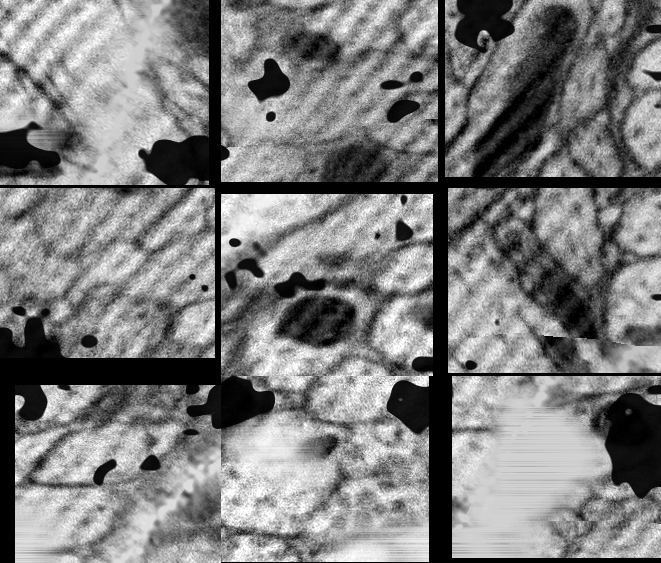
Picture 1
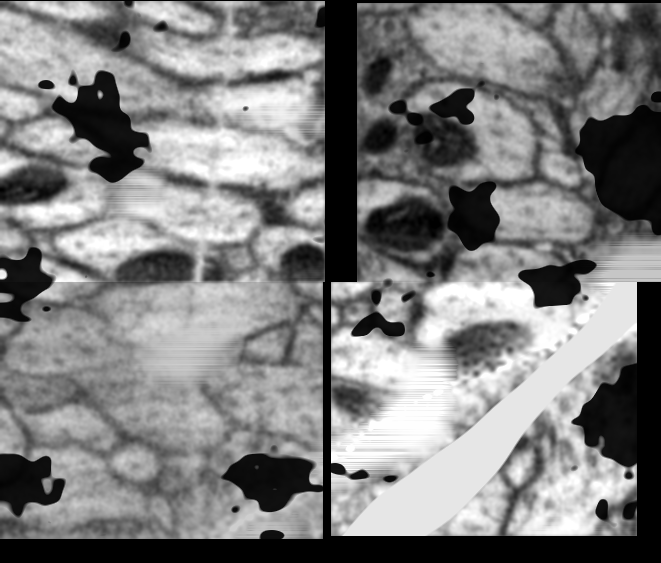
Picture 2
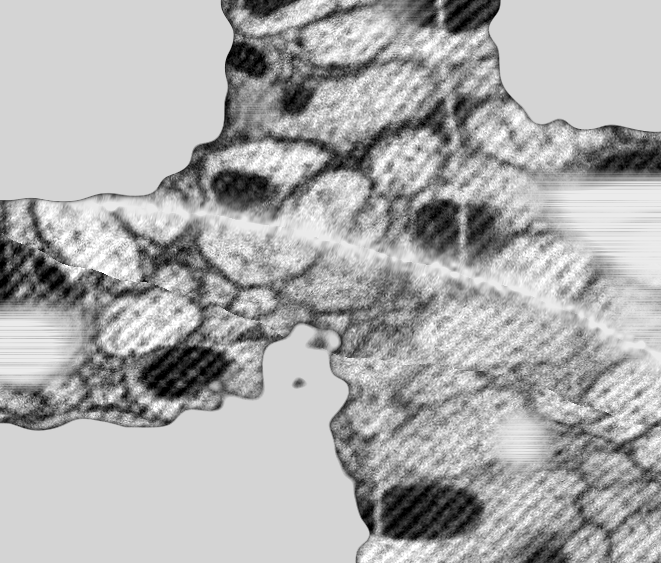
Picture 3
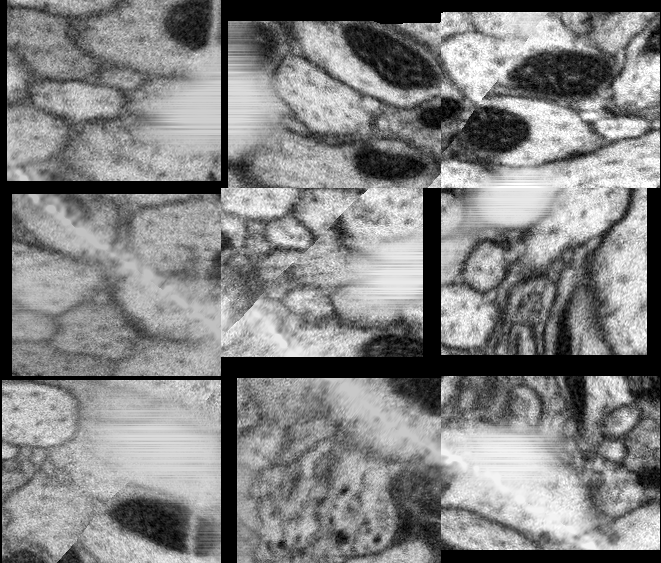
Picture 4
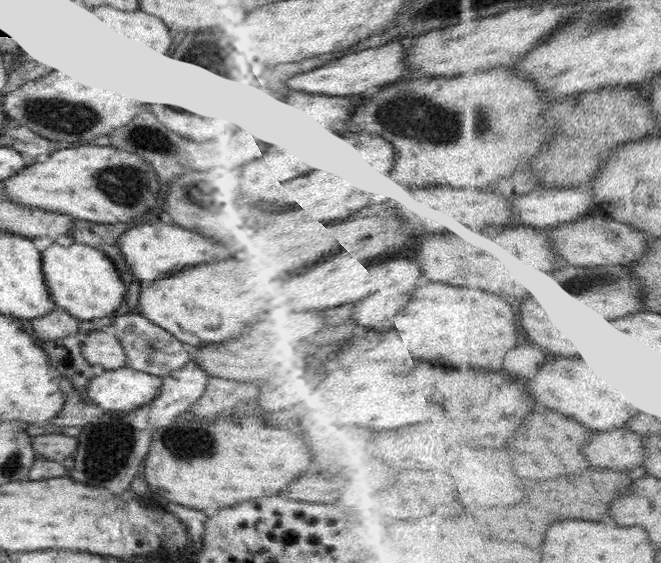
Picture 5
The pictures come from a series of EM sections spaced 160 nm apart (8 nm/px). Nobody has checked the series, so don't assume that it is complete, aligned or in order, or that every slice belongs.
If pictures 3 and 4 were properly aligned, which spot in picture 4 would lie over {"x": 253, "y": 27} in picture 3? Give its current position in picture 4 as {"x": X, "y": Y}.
{"x": 396, "y": 89}

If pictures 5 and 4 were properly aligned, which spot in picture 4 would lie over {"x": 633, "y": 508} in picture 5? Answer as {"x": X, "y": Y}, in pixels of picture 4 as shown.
{"x": 18, "y": 368}

